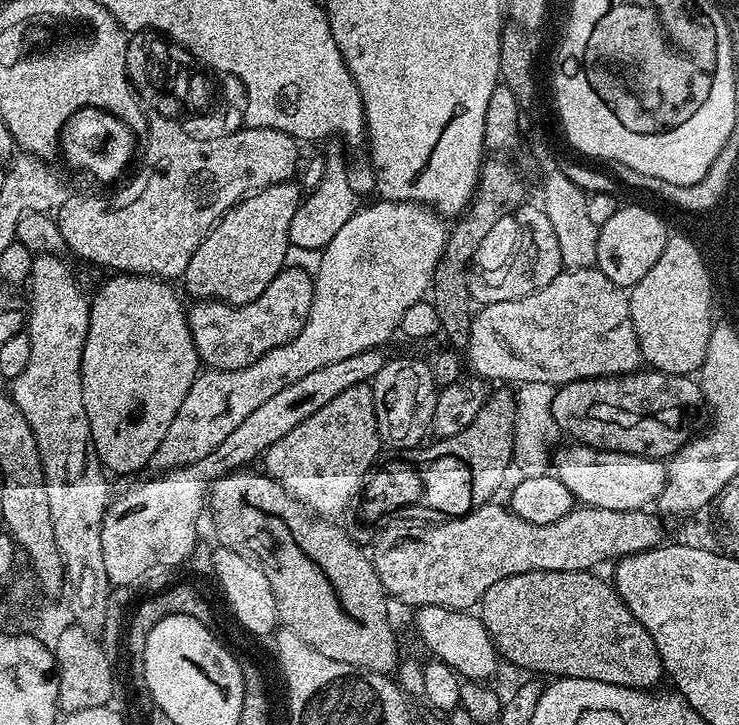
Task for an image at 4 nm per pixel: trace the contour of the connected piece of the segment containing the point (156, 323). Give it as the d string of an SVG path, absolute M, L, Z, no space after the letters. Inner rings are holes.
M112 274L109 280L101 286L90 300L88 313L90 314L90 326L86 334L86 346L82 350L81 384L82 402L85 404L86 416L89 418L90 434L92 435L92 447L97 452L100 463L109 473L112 472L136 472L139 468L147 469L152 462L154 450L162 443L162 437L166 435L166 429L170 422L174 422L174 414L178 414L178 406L186 399L192 383L202 368L202 361L198 350L194 346L194 338L190 334L188 325L188 313L185 305L180 305L176 292L171 283L156 279L155 276L138 276L135 274Z

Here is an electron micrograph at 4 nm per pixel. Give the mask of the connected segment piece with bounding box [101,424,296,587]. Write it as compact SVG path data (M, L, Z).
M241 424L222 442L216 450L212 450L205 458L186 467L173 468L168 473L151 477L118 495L110 502L101 524L102 555L106 567L107 578L115 587L131 587L142 576L172 568L186 561L193 552L198 540L198 522L206 506L210 480L224 476L227 472L243 469L256 459L263 457L265 450L274 442L284 438L295 424Z

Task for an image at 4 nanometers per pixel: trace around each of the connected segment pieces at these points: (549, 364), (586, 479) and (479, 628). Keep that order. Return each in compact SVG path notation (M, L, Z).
M593 266L591 268L574 268L562 270L550 282L550 286L542 286L542 290L534 290L534 294L526 294L517 300L510 302L485 303L484 309L477 311L472 317L472 329L468 335L468 346L466 349L466 364L473 368L477 377L485 381L492 380L513 380L513 385L519 386L526 382L546 382L553 386L569 384L575 380L594 380L597 376L627 376L629 372L637 371L641 367L642 357L638 338L634 334L634 322L630 318L630 306L628 305L628 292L618 287L606 274L602 274L600 269Z
M575 442L569 445L569 448L561 450L557 460L555 457L554 474L581 505L615 512L638 512L655 505L667 484L665 461L588 448Z
M429 604L417 607L415 612L416 632L424 639L425 646L432 651L431 655L435 659L442 661L447 668L455 670L457 676L464 680L491 681L491 676L496 672L498 653L479 615L468 610Z

